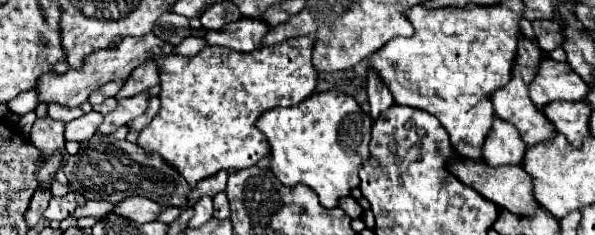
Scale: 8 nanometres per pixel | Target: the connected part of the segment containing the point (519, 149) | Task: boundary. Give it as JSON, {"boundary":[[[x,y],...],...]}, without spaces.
{"boundary":[[[496,117],[492,131],[482,147],[484,163],[490,167],[522,165],[524,153],[526,153],[526,145],[522,143],[522,139],[518,139],[518,131],[514,131],[510,123]]]}

